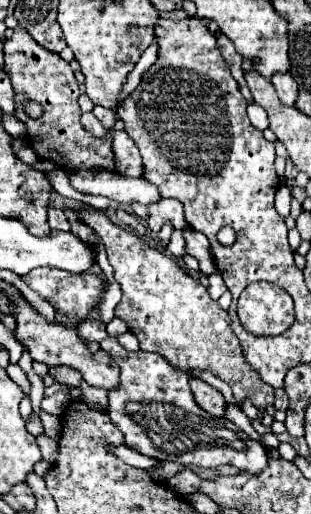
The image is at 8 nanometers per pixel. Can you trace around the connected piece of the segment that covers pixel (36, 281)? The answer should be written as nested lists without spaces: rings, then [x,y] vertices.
[[[36,268],[28,276],[22,278],[28,288],[36,290],[46,302],[52,304],[54,310],[64,314],[72,324],[78,324],[88,318],[90,310],[98,306],[102,294],[104,294],[104,280],[100,274],[94,272],[84,272],[84,274],[68,274],[60,270],[50,270],[50,268]]]

